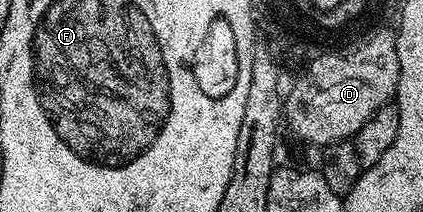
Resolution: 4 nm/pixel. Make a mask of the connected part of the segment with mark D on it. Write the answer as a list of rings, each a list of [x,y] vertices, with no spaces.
[[[377,29],[372,38],[337,55],[328,55],[303,71],[297,87],[288,88],[283,99],[283,123],[297,139],[324,149],[330,143],[352,140],[371,113],[397,94],[399,81],[397,37],[391,30]]]

